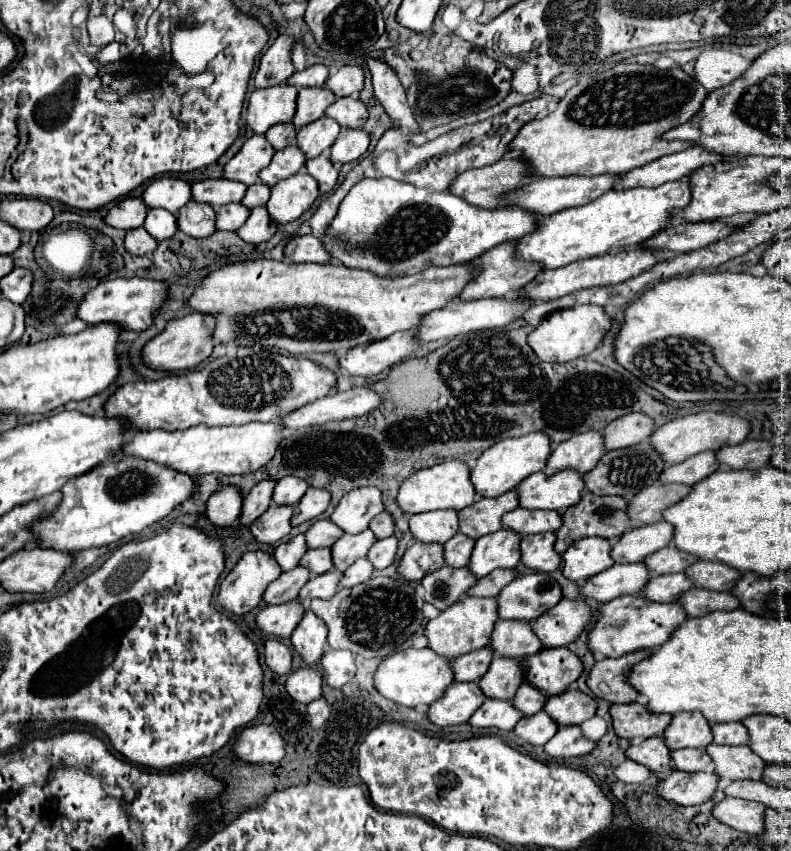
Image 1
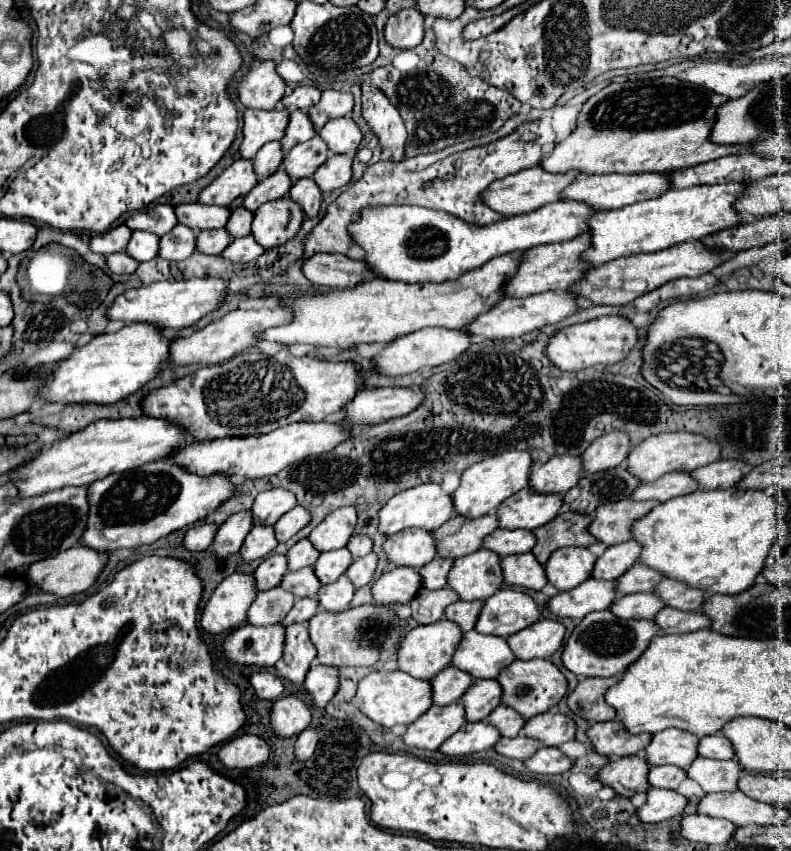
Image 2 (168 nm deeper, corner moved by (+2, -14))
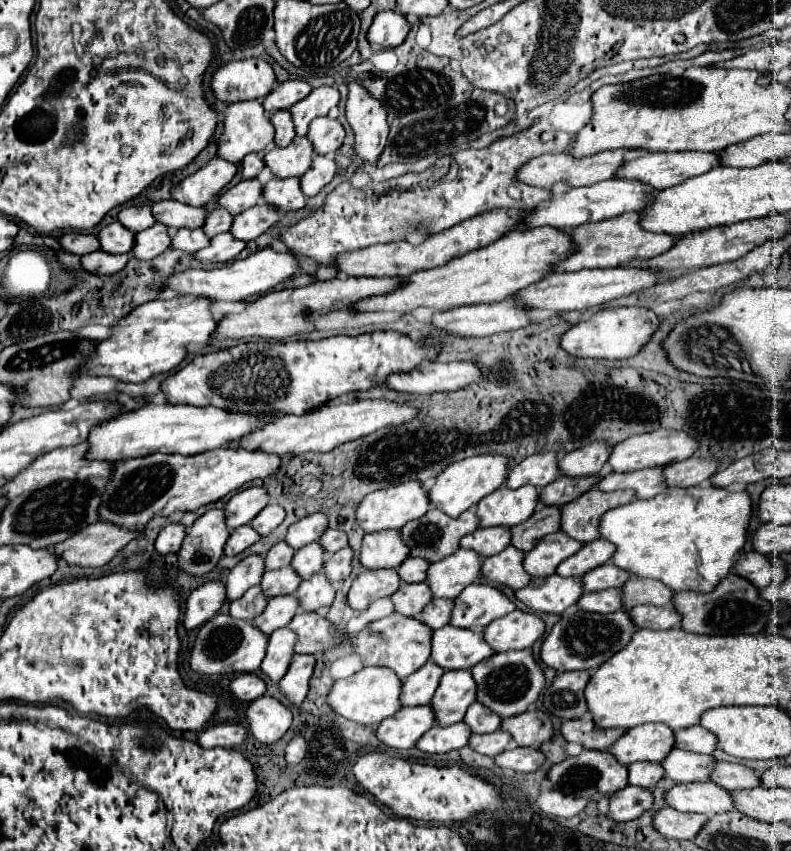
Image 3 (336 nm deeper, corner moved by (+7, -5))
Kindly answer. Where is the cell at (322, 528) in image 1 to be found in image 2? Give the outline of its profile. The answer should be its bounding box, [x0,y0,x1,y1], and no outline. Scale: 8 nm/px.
[288,538,318,570]

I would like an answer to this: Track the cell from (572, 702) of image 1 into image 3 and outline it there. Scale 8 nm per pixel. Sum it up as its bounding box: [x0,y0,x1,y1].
[501,709,553,747]

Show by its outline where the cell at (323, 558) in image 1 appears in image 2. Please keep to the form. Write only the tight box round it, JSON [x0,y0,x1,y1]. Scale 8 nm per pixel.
[280,568,320,598]

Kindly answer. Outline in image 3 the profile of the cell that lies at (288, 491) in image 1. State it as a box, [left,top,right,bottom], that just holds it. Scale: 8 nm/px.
[225,487,269,529]

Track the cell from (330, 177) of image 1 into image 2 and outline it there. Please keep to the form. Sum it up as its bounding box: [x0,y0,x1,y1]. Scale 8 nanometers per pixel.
[290,178,322,216]

